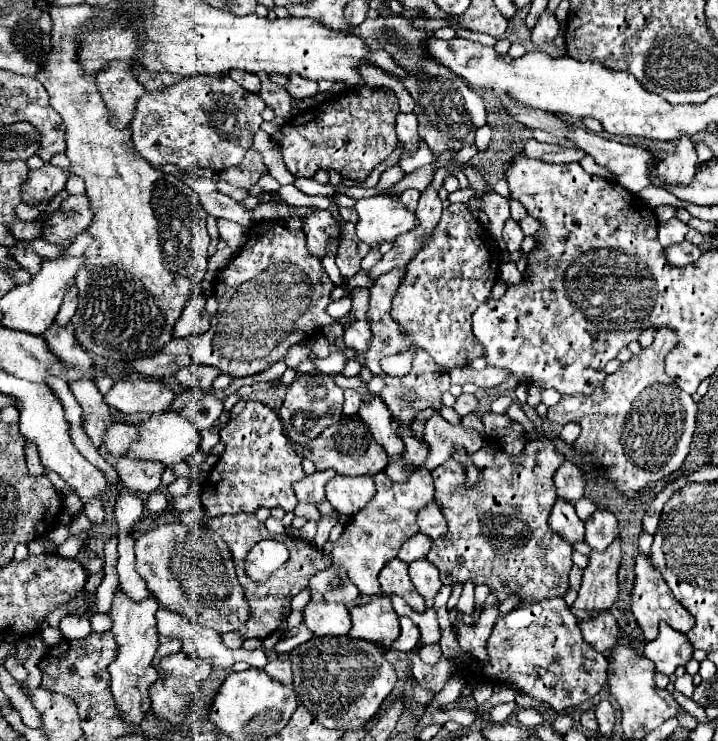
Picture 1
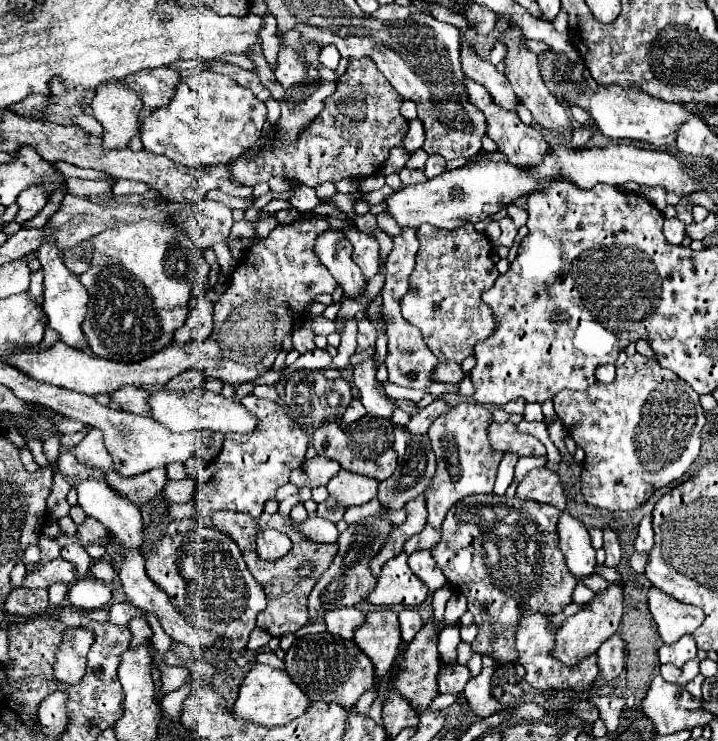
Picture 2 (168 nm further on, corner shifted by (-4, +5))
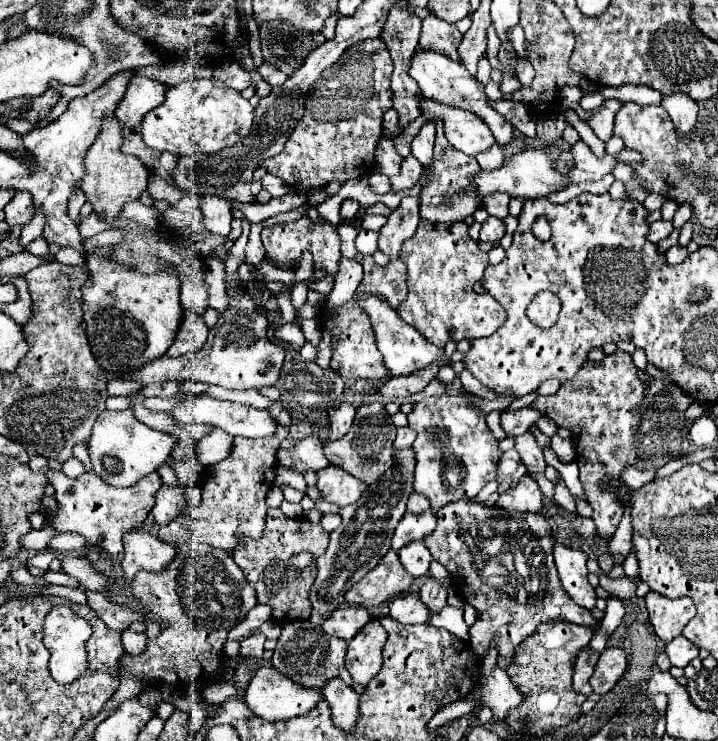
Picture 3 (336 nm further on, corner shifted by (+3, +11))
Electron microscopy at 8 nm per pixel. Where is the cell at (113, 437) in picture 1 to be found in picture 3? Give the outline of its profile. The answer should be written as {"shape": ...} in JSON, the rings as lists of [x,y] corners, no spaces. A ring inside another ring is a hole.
{"shape":[[[73,456],[73,458],[69,458],[69,460],[63,462],[63,472],[65,472],[67,476],[71,476],[71,478],[77,478],[77,476],[81,476],[81,474],[85,472],[85,466],[83,466],[81,460],[77,460],[77,458]]]}

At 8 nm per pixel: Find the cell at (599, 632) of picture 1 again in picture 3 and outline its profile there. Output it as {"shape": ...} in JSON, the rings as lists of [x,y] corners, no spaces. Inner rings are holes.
{"shape":[[[607,648],[599,656],[595,672],[593,672],[591,680],[589,680],[593,692],[595,694],[607,694],[617,684],[617,680],[625,672],[625,668],[627,668],[625,652],[621,648]]]}

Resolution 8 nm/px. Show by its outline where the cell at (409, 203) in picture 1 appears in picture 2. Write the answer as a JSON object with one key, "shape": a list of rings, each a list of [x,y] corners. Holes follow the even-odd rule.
{"shape":[[[402,168],[398,174],[400,174],[400,180],[402,180],[402,186],[410,186],[410,184],[418,184],[418,182],[426,182],[428,180],[422,170]]]}

